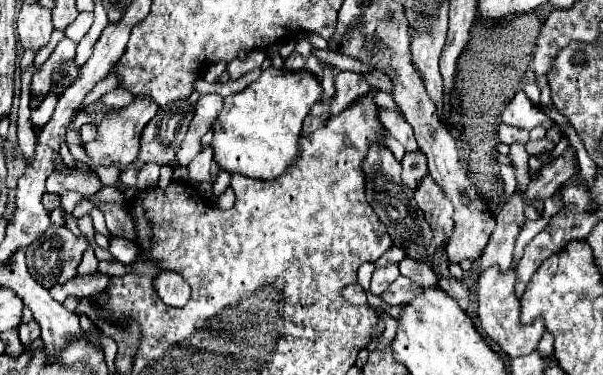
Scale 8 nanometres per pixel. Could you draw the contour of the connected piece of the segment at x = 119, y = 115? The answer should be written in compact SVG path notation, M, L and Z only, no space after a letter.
M137 95L131 105L121 107L113 113L107 113L101 123L97 123L97 139L85 143L85 151L95 165L131 165L139 151L139 139L143 127L155 117L159 105L151 99L151 95Z

